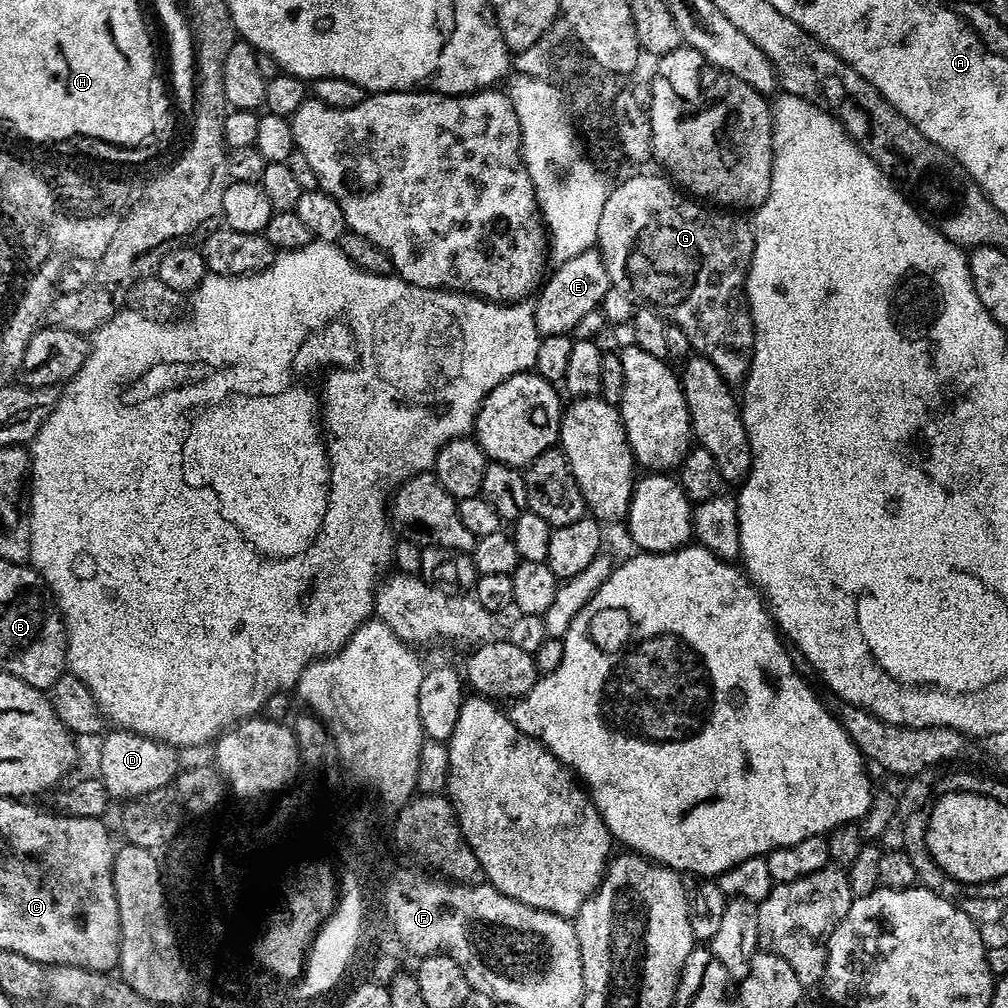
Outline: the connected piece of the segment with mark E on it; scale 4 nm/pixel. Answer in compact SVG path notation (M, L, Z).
M595 247L586 249L582 254L566 262L556 264L554 270L543 283L538 294L540 298L537 301L535 299L534 302L536 309L534 322L538 326L541 337L571 334L574 326L578 326L578 321L590 310L601 307L605 303L603 300L607 298L608 292L610 293L608 271Z

